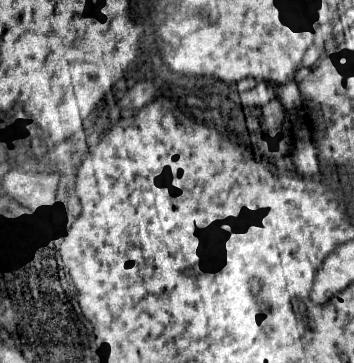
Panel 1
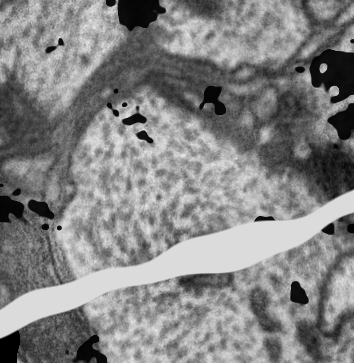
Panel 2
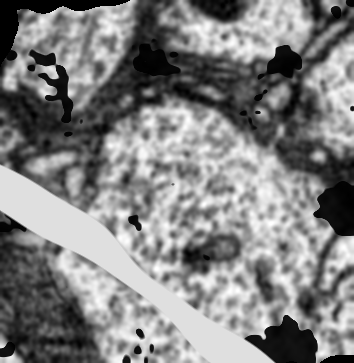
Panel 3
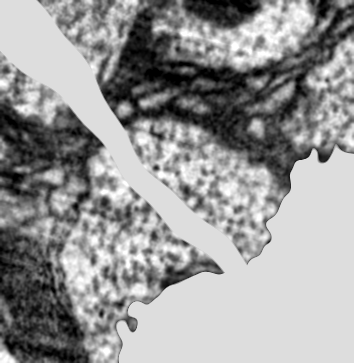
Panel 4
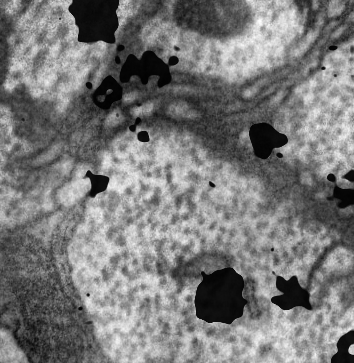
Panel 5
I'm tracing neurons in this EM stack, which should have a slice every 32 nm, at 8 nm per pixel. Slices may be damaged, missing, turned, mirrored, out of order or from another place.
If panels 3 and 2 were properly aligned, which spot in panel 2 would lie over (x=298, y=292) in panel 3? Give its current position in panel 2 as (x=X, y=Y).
(x=298, y=329)

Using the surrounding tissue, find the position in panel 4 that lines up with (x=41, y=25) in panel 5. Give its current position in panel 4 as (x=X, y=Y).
(x=61, y=6)

